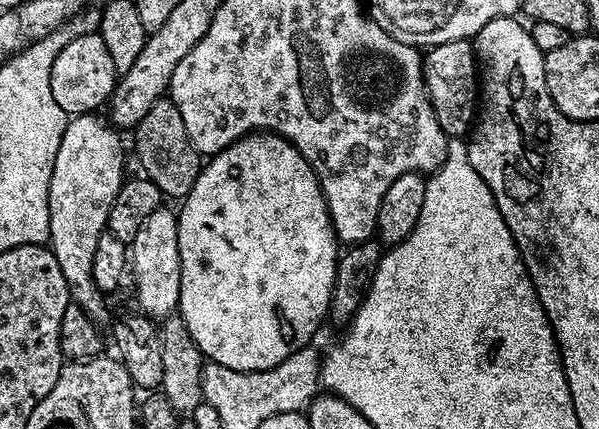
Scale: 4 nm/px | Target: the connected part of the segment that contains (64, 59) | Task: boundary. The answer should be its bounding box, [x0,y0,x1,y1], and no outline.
[51,31,119,116]

